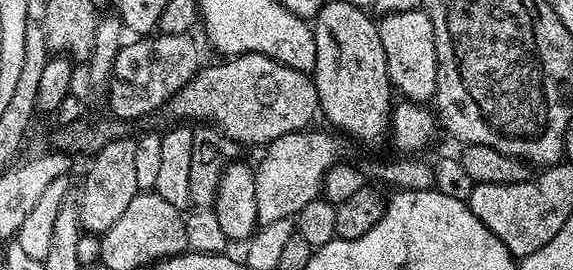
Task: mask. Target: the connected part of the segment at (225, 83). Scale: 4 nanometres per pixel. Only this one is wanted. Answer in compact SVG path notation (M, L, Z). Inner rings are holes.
M243 53L241 57L229 57L219 63L205 64L190 83L173 95L170 110L176 119L211 123L237 146L266 147L282 135L309 128L318 117L320 100L316 82L309 74L294 71L294 67L286 67L261 53Z

